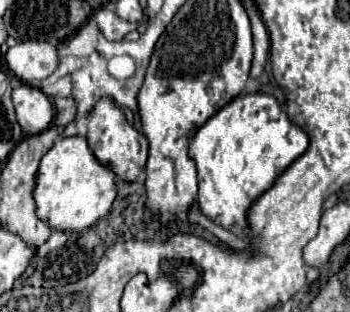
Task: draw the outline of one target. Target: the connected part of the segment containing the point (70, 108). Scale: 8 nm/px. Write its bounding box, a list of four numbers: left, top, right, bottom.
[54,98,76,126]

